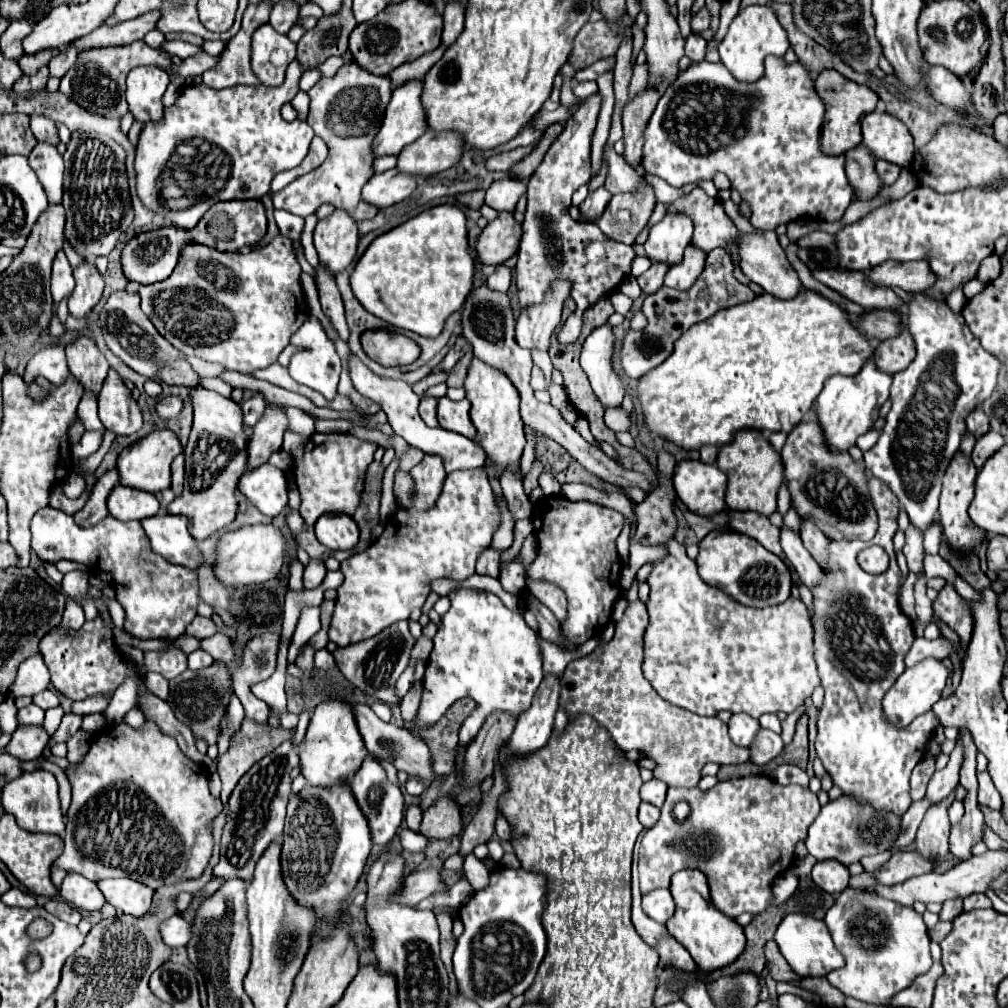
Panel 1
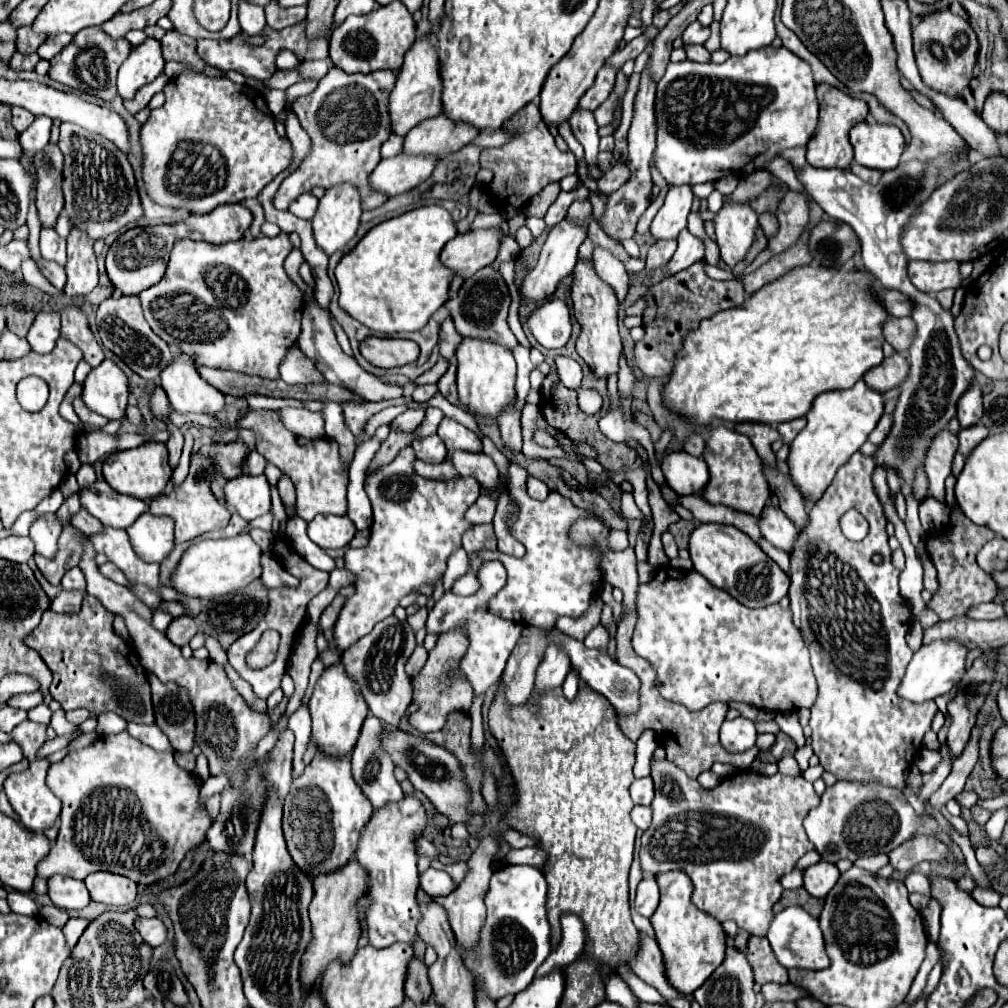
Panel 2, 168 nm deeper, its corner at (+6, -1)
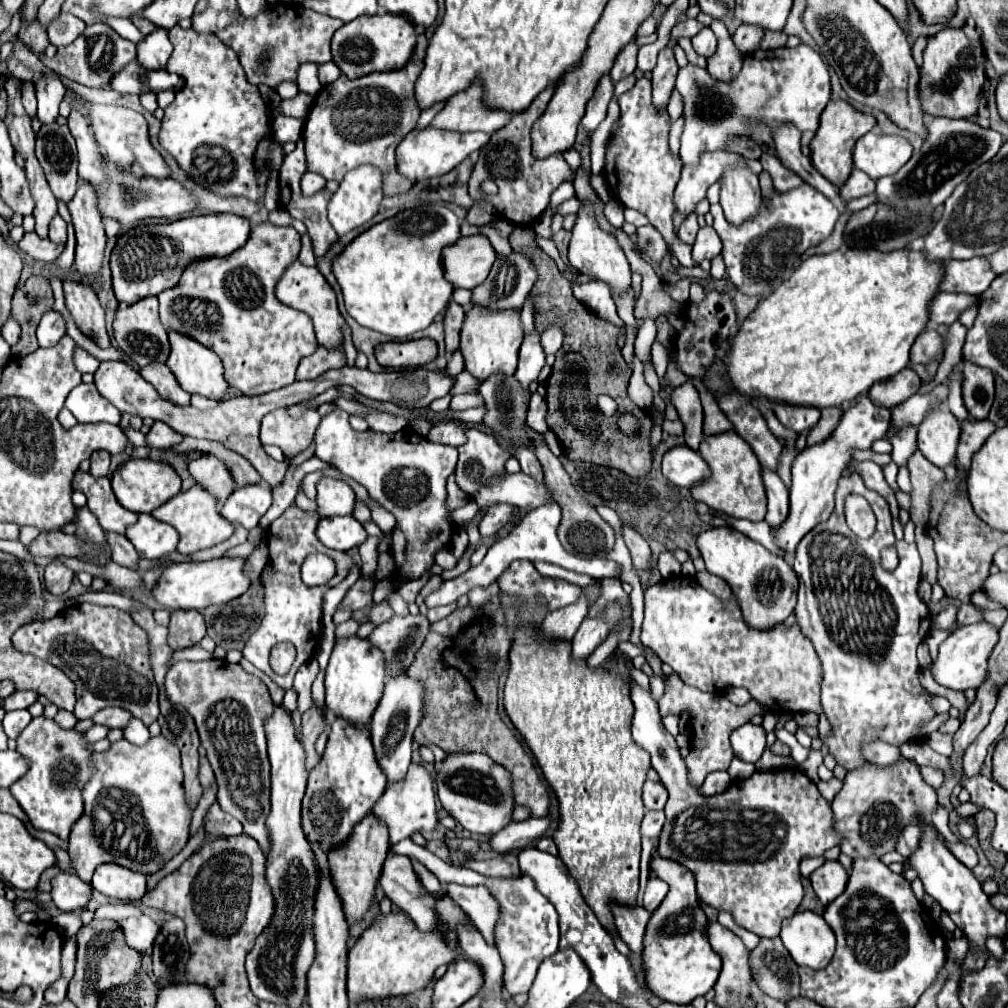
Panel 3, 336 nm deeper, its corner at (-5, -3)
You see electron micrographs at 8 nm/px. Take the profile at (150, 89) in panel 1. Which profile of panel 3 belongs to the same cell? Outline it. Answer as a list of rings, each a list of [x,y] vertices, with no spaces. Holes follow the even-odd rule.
[[[155,27],[143,41],[137,43],[137,61],[147,69],[163,69],[171,57],[173,45],[167,37],[167,29]]]

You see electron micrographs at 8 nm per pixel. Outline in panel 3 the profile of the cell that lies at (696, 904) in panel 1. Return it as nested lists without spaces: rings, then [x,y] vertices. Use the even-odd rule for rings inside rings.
[[[653,855],[649,861],[649,869],[669,885],[669,893],[665,901],[653,911],[651,921],[647,923],[647,935],[643,939],[641,957],[645,985],[655,997],[663,1001],[687,1005],[695,997],[705,995],[709,989],[713,989],[721,971],[721,957],[717,957],[717,953],[707,941],[709,921],[695,893],[695,877],[687,873],[687,867],[675,861],[667,861],[665,857]]]

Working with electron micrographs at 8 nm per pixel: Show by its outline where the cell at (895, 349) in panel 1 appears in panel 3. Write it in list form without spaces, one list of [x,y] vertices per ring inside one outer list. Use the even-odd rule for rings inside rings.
[[[903,369],[899,375],[879,381],[869,389],[869,399],[875,401],[875,405],[883,405],[887,409],[907,401],[911,395],[915,395],[921,387],[921,379],[913,369]]]

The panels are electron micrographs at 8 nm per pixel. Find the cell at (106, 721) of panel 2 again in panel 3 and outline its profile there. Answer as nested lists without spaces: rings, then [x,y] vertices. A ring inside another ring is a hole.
[[[131,719],[131,723],[123,729],[125,739],[133,745],[145,745],[149,741],[149,729],[139,721],[139,719]]]

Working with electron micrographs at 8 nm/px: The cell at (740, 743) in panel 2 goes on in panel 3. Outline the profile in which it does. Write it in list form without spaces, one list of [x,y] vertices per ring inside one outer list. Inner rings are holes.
[[[745,723],[731,733],[731,745],[735,757],[747,763],[755,763],[765,751],[765,729],[761,725]]]

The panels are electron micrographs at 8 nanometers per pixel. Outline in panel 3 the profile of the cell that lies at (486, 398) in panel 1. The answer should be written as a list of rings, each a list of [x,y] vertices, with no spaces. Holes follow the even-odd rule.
[[[473,305],[465,313],[465,323],[461,329],[461,353],[465,357],[465,369],[485,381],[493,373],[511,375],[517,369],[519,347],[523,341],[523,323],[521,323],[521,309],[483,309]]]

